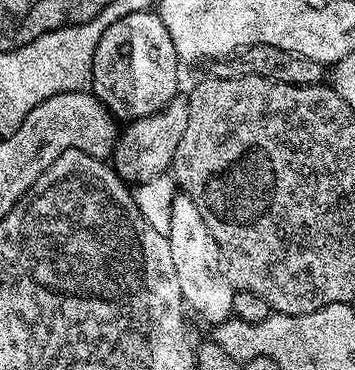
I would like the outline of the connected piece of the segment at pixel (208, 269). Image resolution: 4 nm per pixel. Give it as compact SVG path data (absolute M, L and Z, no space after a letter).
M177 192L170 204L170 228L167 232L170 252L174 259L174 273L178 275L178 288L182 288L184 305L207 324L225 322L232 317L236 291L228 282L218 248L218 240L210 236L194 200L183 192Z

